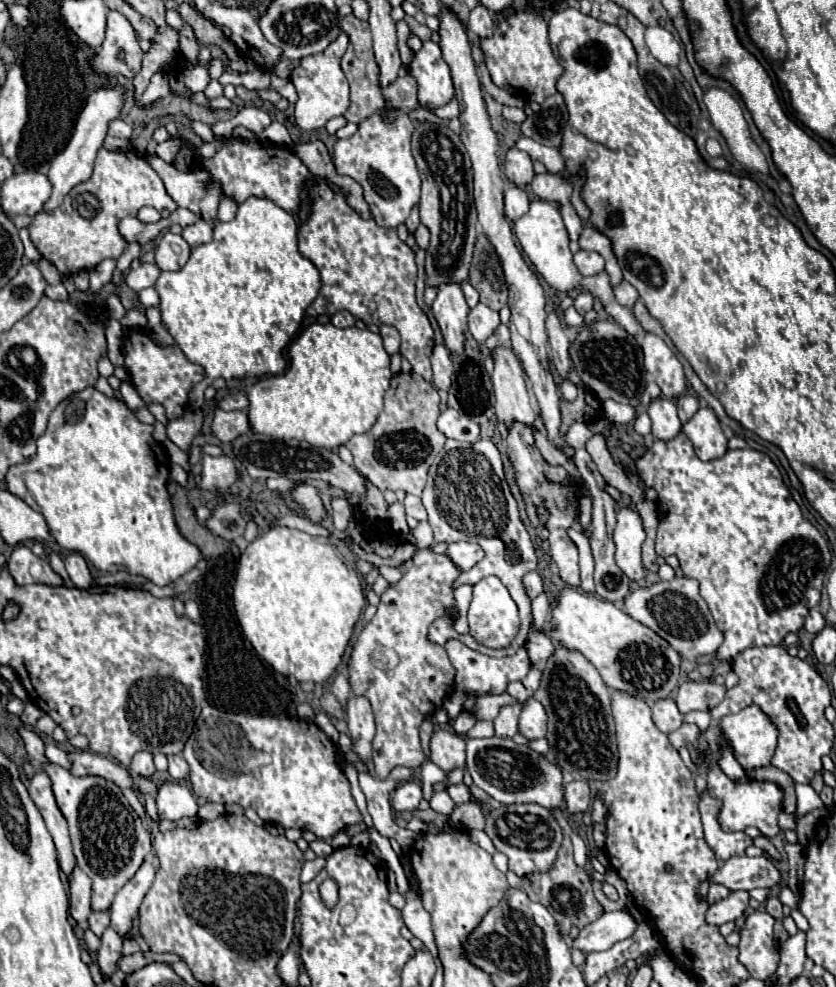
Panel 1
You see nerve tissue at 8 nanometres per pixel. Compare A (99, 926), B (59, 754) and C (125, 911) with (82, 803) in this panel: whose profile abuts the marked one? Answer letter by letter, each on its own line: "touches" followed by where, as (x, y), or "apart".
A: touches (99, 910)
B: touches (60, 765)
C: touches (128, 880)

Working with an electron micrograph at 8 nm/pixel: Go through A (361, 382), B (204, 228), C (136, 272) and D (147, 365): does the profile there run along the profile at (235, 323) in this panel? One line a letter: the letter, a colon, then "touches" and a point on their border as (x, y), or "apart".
A: touches (286, 357)
B: touches (208, 241)
C: touches (156, 279)
D: touches (192, 362)

